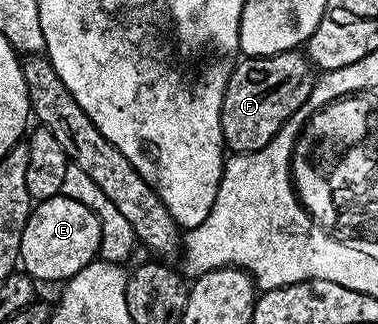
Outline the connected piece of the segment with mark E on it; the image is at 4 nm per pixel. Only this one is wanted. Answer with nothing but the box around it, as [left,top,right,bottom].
[19,194,101,284]

